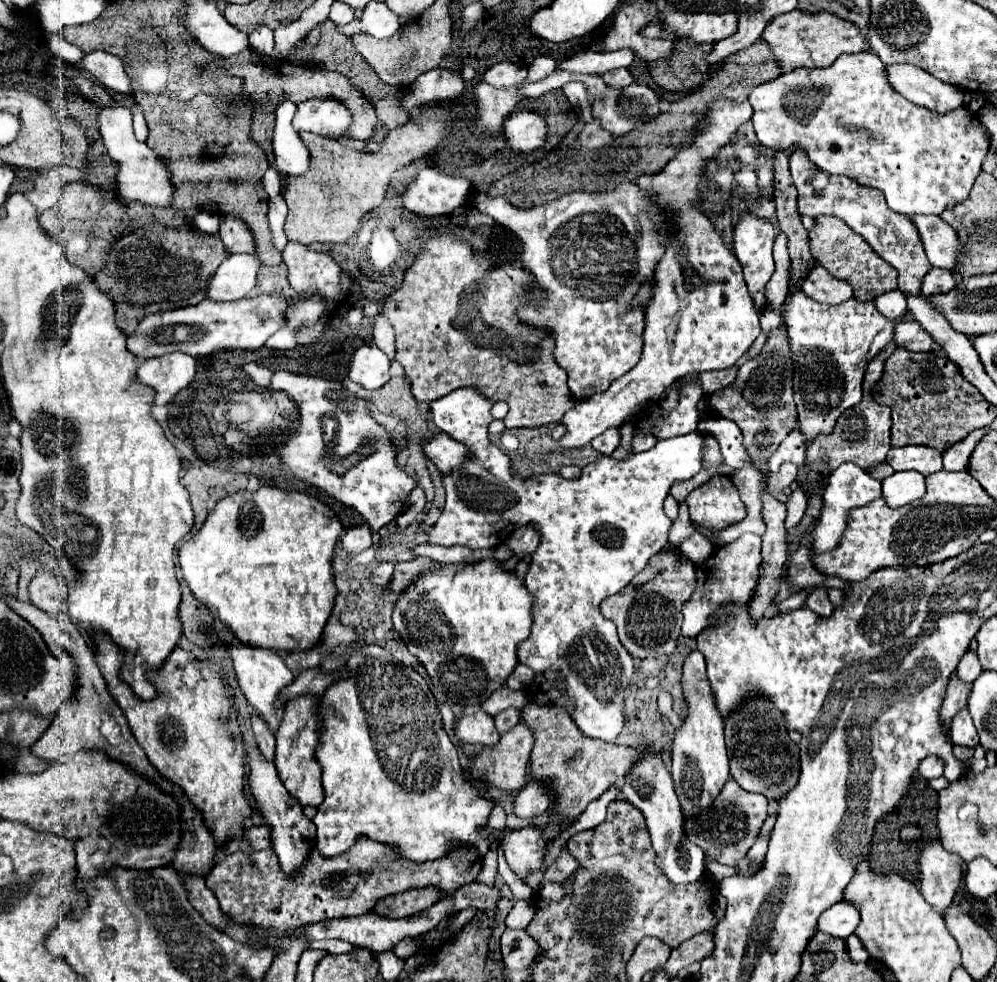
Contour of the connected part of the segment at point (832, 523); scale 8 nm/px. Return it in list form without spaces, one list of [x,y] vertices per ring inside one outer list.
[[[841,464],[829,478],[827,478],[827,488],[823,492],[823,500],[825,500],[825,512],[821,514],[819,524],[815,526],[815,540],[813,540],[813,548],[817,548],[817,552],[827,552],[829,548],[833,548],[833,544],[837,544],[837,540],[841,538],[841,532],[845,530],[845,516],[849,508],[859,508],[861,504],[869,504],[871,500],[875,500],[881,494],[881,482],[873,480],[865,470],[857,468],[855,464]]]

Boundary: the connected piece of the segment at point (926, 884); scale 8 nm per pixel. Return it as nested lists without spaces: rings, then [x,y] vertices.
[[[939,840],[929,842],[919,856],[921,894],[937,914],[945,914],[961,882],[963,860],[945,852]]]

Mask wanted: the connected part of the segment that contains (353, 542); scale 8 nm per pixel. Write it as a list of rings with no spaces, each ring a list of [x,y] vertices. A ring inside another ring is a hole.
[[[361,524],[357,528],[345,530],[345,534],[341,536],[341,546],[349,552],[349,556],[355,556],[355,554],[371,548],[373,542],[371,542],[369,528],[365,528],[365,524]]]

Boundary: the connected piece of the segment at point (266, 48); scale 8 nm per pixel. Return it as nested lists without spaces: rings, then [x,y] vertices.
[[[257,28],[257,32],[249,36],[249,44],[257,48],[257,52],[265,52],[271,56],[273,54],[273,32],[269,28]]]

